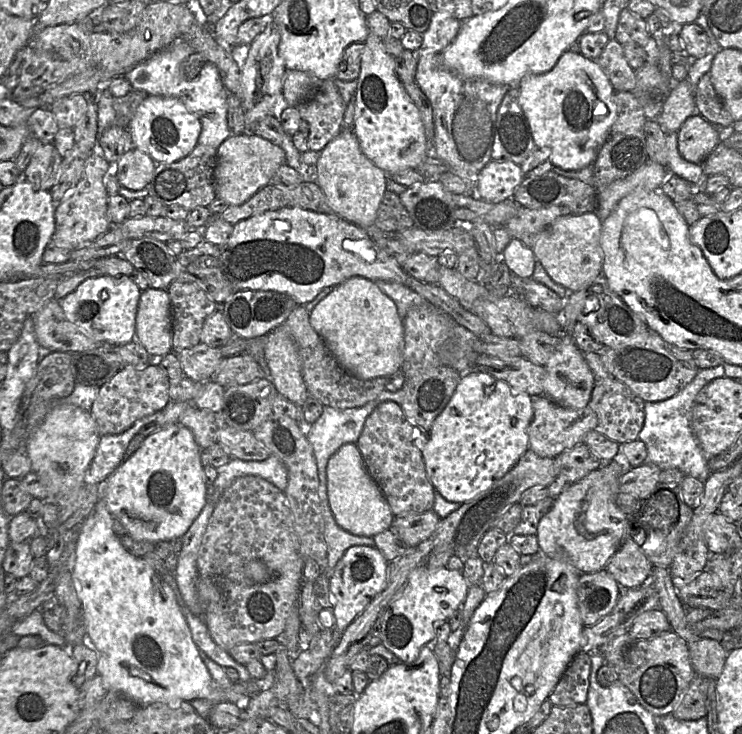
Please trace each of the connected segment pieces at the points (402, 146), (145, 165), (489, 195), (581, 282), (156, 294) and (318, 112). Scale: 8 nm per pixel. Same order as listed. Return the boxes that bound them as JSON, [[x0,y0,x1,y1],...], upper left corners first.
[[352,33,429,176],[115,148,156,191],[475,161,523,204],[532,212,602,292],[136,288,172,356],[296,79,347,152]]

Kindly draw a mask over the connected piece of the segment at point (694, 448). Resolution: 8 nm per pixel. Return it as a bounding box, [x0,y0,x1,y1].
[638,364,725,482]

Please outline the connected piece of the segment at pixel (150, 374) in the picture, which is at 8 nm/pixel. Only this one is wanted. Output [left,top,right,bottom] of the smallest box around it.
[91,364,170,435]

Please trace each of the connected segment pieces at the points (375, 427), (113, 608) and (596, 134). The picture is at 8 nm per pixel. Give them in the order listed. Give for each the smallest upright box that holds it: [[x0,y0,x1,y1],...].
[[356,401,435,517],[72,498,275,709],[516,50,617,171]]

